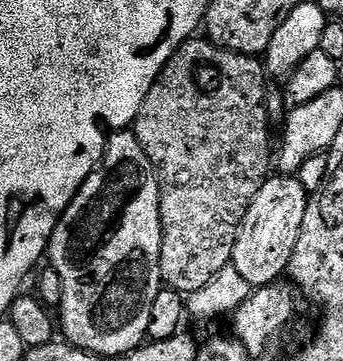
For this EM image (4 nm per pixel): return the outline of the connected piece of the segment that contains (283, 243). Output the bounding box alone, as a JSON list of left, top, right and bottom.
[231,175,309,289]

